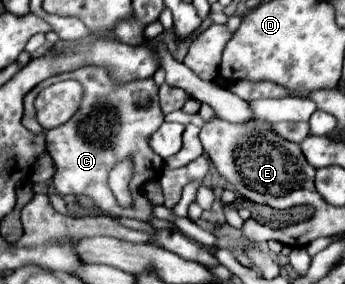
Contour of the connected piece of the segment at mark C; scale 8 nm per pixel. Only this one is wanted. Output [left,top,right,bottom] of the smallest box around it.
[22,66,164,220]

